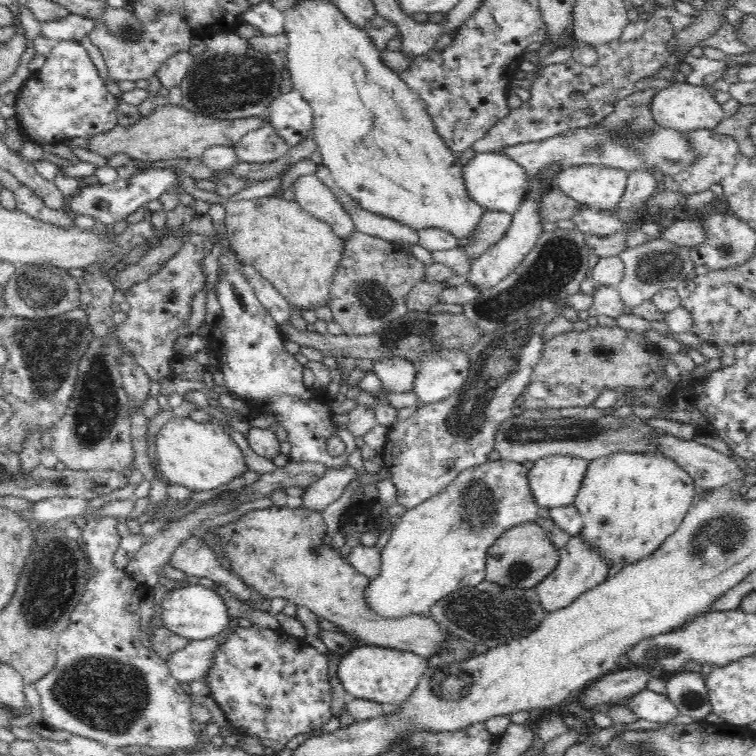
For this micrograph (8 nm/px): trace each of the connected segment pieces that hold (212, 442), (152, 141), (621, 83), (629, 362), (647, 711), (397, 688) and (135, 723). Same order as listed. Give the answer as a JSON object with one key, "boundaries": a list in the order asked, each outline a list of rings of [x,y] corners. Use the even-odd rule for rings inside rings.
{"boundaries":[[[[173,416],[162,426],[156,438],[156,453],[159,470],[168,479],[168,484],[182,485],[190,489],[192,493],[214,490],[225,484],[230,484],[234,478],[238,478],[240,474],[249,470],[240,447],[220,424],[196,422],[188,416],[180,418]]],[[[168,103],[156,105],[153,113],[142,116],[132,126],[118,124],[108,132],[90,136],[87,148],[107,159],[118,153],[124,153],[130,158],[142,161],[172,160],[172,158],[200,159],[207,148],[224,144],[230,144],[233,147],[240,142],[242,136],[258,130],[262,124],[264,124],[262,116],[224,120],[187,110],[181,103]]],[[[653,16],[647,20],[638,19],[636,22],[629,22],[616,40],[608,44],[595,44],[598,60],[594,66],[587,67],[570,58],[564,63],[555,63],[540,68],[539,76],[532,77],[529,100],[522,102],[519,108],[510,110],[510,114],[506,115],[506,118],[494,123],[494,126],[491,126],[486,132],[486,136],[477,140],[471,148],[476,153],[502,153],[502,150],[508,146],[541,141],[570,130],[602,122],[623,98],[630,96],[635,91],[634,84],[640,78],[653,76],[666,65],[669,55],[666,48],[668,48],[668,42],[672,40],[674,32],[676,33],[676,29],[668,18]]],[[[597,324],[585,331],[559,333],[546,342],[540,361],[535,364],[526,390],[521,394],[523,404],[520,410],[536,408],[566,408],[569,406],[589,406],[594,403],[604,388],[618,392],[626,389],[644,390],[651,387],[658,378],[667,378],[663,364],[663,355],[657,345],[652,344],[642,334],[622,329],[618,325],[607,327]]],[[[642,690],[628,702],[627,706],[638,716],[638,719],[657,723],[668,723],[680,715],[675,704],[667,695]]],[[[361,644],[341,656],[337,674],[348,697],[382,703],[389,708],[408,700],[427,668],[428,659],[413,652]]],[[[104,517],[101,519],[91,519],[83,526],[80,539],[84,541],[86,545],[86,558],[90,563],[92,576],[88,579],[86,584],[86,590],[82,594],[82,600],[86,604],[78,604],[78,608],[71,612],[70,622],[66,632],[62,632],[60,636],[60,644],[58,644],[57,661],[54,668],[42,679],[35,684],[40,695],[40,701],[42,702],[43,721],[47,725],[51,725],[54,729],[64,730],[74,735],[95,740],[104,746],[111,749],[118,749],[120,747],[128,746],[149,746],[154,749],[158,749],[162,752],[186,752],[186,750],[198,750],[202,746],[202,740],[199,738],[200,734],[192,730],[193,719],[191,718],[191,703],[193,700],[191,696],[186,694],[182,690],[180,682],[176,681],[176,678],[170,673],[170,667],[168,663],[164,661],[162,657],[156,655],[156,652],[151,648],[147,648],[142,645],[140,641],[140,602],[142,602],[142,596],[146,596],[146,586],[142,586],[142,583],[136,582],[125,569],[118,569],[114,567],[114,552],[118,550],[120,546],[120,534],[118,533],[118,517]]]]}

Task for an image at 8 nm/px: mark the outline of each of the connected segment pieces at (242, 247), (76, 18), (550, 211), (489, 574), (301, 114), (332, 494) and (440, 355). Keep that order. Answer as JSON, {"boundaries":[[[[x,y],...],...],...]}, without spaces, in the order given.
{"boundaries":[[[[275,195],[240,202],[224,202],[224,208],[226,235],[230,241],[230,248],[236,252],[239,261],[254,267],[265,280],[270,281],[280,295],[301,310],[327,306],[333,279],[345,250],[345,242],[334,234],[329,224],[304,211],[296,201],[284,200]]],[[[69,14],[66,18],[41,23],[41,35],[52,40],[79,41],[94,28],[96,20],[86,19],[80,15]]],[[[552,188],[542,193],[541,218],[543,222],[550,221],[556,223],[561,220],[572,220],[582,205],[564,191],[558,188]]],[[[535,521],[509,528],[488,549],[485,579],[512,588],[535,588],[558,564],[559,548],[550,540],[548,532]]],[[[294,87],[273,99],[264,115],[277,135],[291,147],[309,138],[313,130],[312,106]]],[[[349,464],[342,468],[327,468],[320,480],[305,489],[301,506],[308,510],[323,511],[328,504],[342,496],[355,474],[356,471]]],[[[436,350],[422,354],[413,391],[425,404],[437,403],[459,391],[471,368],[469,352]]]]}

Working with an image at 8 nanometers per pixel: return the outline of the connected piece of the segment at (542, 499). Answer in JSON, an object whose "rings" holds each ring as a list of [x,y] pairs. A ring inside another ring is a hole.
{"rings":[[[556,454],[535,460],[529,471],[530,489],[538,508],[558,508],[575,502],[589,460]]]}

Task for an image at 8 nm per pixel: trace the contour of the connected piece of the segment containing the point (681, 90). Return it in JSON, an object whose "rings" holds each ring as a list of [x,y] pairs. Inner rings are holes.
{"rings":[[[677,82],[656,92],[650,104],[653,119],[658,125],[679,131],[712,130],[718,126],[727,115],[705,85],[692,85],[687,82]]]}

